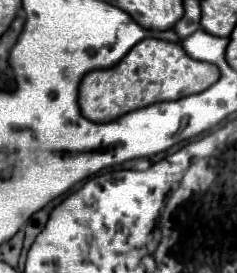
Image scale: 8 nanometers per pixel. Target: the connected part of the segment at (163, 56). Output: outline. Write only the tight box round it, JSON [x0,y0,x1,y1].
[80,38,220,122]

